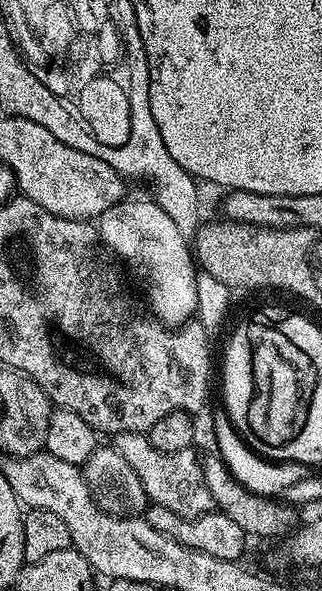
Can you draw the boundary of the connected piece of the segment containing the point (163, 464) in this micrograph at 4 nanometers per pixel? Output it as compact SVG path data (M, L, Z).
M123 432L116 435L111 444L117 449L119 456L123 456L123 460L127 460L131 468L135 468L145 489L145 495L152 505L171 508L171 512L179 512L179 516L188 518L197 518L214 509L211 492L204 483L202 459L197 456L196 449L190 448L164 454L149 443L148 433L145 432Z

